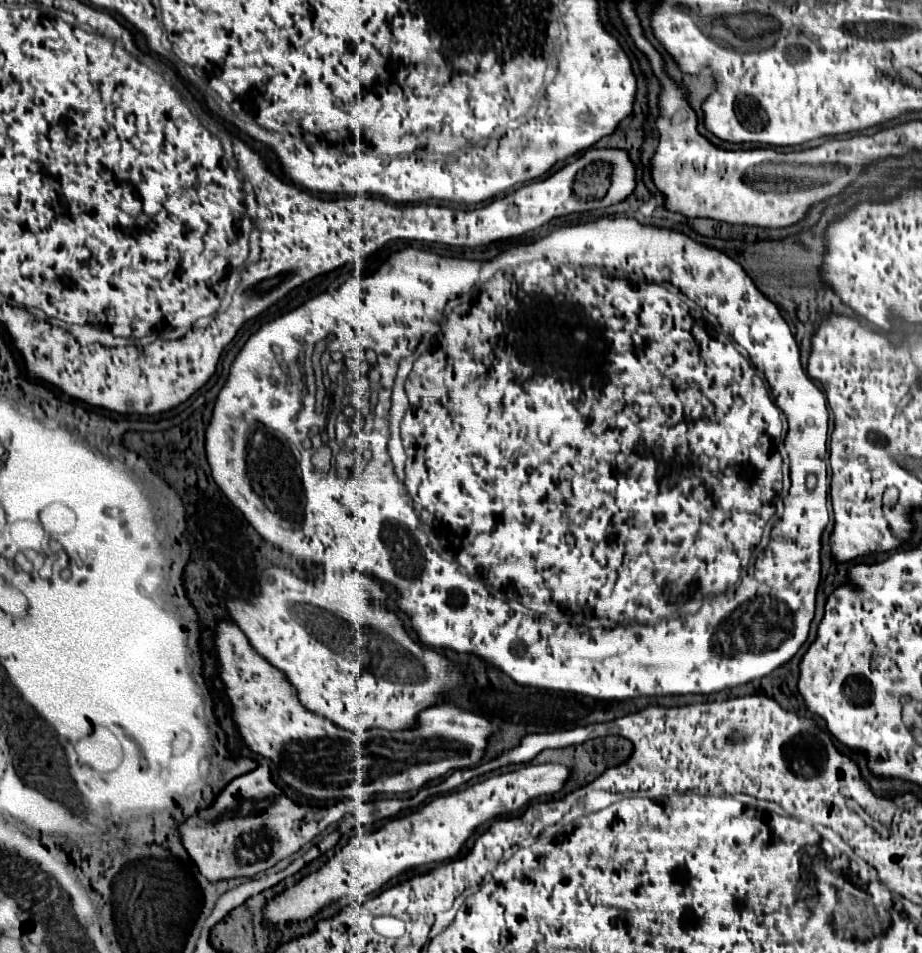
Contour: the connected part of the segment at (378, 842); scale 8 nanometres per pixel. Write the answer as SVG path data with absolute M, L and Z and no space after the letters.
M529 764L515 772L493 776L469 788L437 796L423 808L401 818L389 820L371 834L351 838L351 842L343 846L333 858L329 858L323 868L303 876L291 888L283 890L279 896L269 900L265 908L259 912L257 922L261 926L305 922L325 906L345 896L349 896L353 904L361 906L365 902L365 896L377 892L391 878L403 874L405 870L455 858L463 844L469 840L469 836L483 822L501 814L517 812L527 802L539 796L553 796L561 792L569 776L571 770L563 764Z

